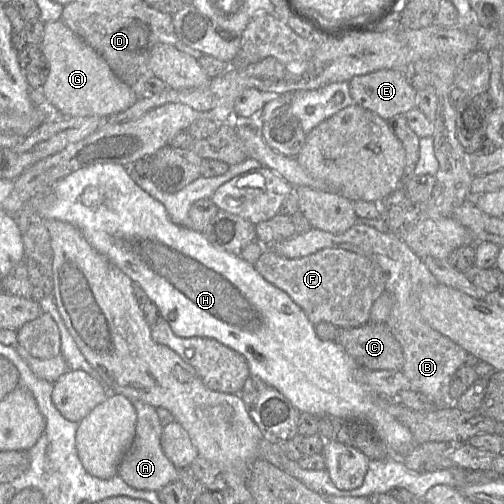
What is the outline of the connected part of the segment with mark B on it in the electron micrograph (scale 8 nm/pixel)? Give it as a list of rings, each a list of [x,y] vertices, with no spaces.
[[[356,222],[351,228],[340,234],[333,234],[312,228],[306,233],[295,235],[286,240],[264,247],[270,247],[280,256],[289,259],[305,257],[324,248],[339,248],[361,254],[376,261],[386,274],[386,293],[388,293],[393,300],[391,311],[385,323],[403,350],[404,365],[400,371],[402,371],[410,381],[411,389],[426,395],[437,406],[450,405],[449,388],[451,378],[456,370],[465,364],[468,352],[451,339],[434,330],[422,317],[420,312],[420,295],[423,290],[434,287],[439,282],[426,267],[423,260],[412,251],[400,236],[392,232],[382,232],[372,226]]]

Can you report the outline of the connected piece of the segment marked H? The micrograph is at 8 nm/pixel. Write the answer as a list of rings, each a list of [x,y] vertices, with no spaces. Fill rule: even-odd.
[[[105,163],[105,164],[94,164],[88,167],[81,168],[79,170],[74,171],[73,173],[67,175],[65,178],[59,180],[53,187],[53,189],[44,195],[38,195],[34,196],[33,198],[29,199],[31,205],[36,209],[38,214],[45,220],[45,219],[53,219],[53,220],[59,220],[63,222],[67,222],[69,224],[72,224],[75,226],[77,229],[80,230],[80,232],[83,234],[85,239],[100,253],[105,255],[110,259],[111,262],[113,262],[118,268],[120,268],[127,276],[131,278],[131,280],[139,284],[147,293],[150,301],[154,302],[156,306],[159,308],[163,318],[170,324],[171,329],[173,332],[180,337],[185,337],[185,338],[190,338],[190,337],[206,337],[206,338],[213,338],[217,340],[218,342],[230,347],[231,349],[235,350],[239,354],[245,357],[248,365],[249,365],[249,370],[250,370],[250,377],[255,377],[259,378],[263,382],[265,382],[267,385],[275,388],[278,390],[284,397],[286,397],[291,404],[301,413],[301,412],[306,412],[309,413],[317,418],[321,417],[335,417],[335,418],[341,418],[341,419],[354,419],[354,420],[359,420],[362,422],[367,423],[370,425],[378,434],[378,436],[392,449],[394,450],[395,454],[398,456],[398,458],[403,459],[407,454],[409,454],[416,446],[416,442],[414,441],[413,435],[411,431],[408,429],[407,426],[399,422],[396,418],[394,418],[388,411],[387,411],[387,401],[391,401],[394,399],[388,399],[385,397],[379,396],[376,392],[374,392],[370,387],[367,385],[364,385],[360,382],[358,382],[355,379],[355,371],[359,368],[359,364],[357,361],[351,357],[343,348],[340,346],[336,341],[324,341],[321,340],[317,337],[316,332],[315,332],[315,325],[308,319],[304,311],[301,309],[300,306],[298,306],[291,298],[290,296],[284,292],[283,290],[279,289],[278,287],[274,286],[273,284],[269,283],[267,280],[264,279],[264,277],[256,270],[255,266],[253,264],[248,263],[244,259],[241,258],[241,256],[232,254],[226,251],[219,250],[215,248],[204,236],[202,232],[197,232],[192,229],[189,229],[187,227],[175,224],[171,221],[165,207],[155,200],[153,197],[151,197],[148,193],[146,193],[143,189],[141,189],[133,180],[132,177],[130,176],[128,170],[126,167],[118,165],[118,164],[113,164],[113,163]]]

